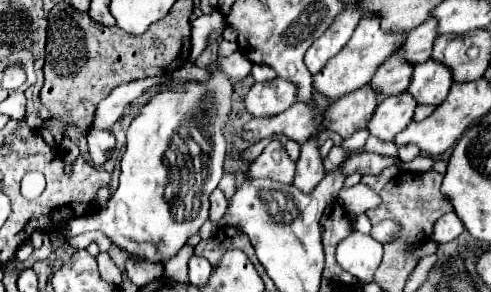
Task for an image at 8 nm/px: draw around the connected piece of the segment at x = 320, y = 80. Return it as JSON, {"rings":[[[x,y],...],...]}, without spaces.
{"rings":[[[364,16],[360,20],[360,24],[356,26],[352,38],[348,40],[348,44],[332,58],[328,60],[328,64],[322,68],[322,72],[318,72],[314,76],[314,92],[318,90],[326,90],[326,92],[318,92],[330,100],[338,100],[340,96],[346,96],[362,86],[366,86],[370,82],[370,78],[374,76],[376,68],[390,56],[394,56],[398,52],[398,48],[404,44],[406,34],[404,32],[384,32],[380,28],[380,20],[376,20],[376,16]]]}

